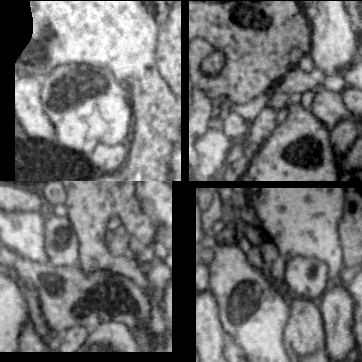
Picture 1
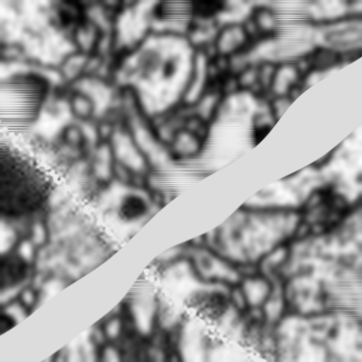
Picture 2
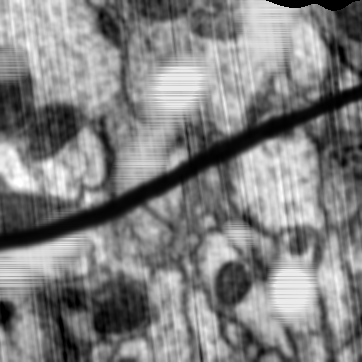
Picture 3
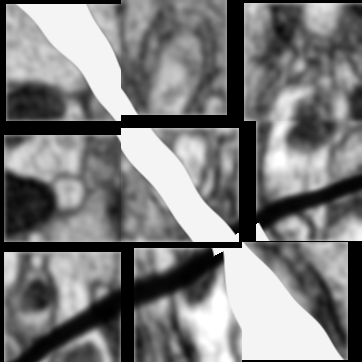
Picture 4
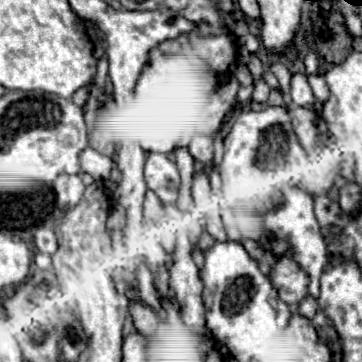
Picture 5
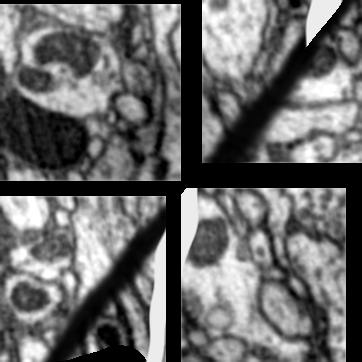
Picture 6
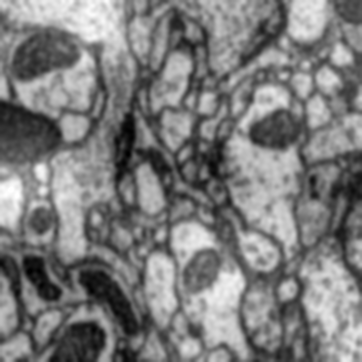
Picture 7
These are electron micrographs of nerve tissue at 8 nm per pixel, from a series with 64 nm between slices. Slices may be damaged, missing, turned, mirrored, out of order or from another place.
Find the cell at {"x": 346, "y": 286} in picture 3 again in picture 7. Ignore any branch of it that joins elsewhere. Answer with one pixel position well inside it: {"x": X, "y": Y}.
{"x": 288, "y": 289}

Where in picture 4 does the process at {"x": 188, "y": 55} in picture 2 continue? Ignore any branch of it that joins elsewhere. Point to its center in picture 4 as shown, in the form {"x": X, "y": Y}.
{"x": 171, "y": 87}

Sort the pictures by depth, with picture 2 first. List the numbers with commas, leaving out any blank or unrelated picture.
2, 6, 5, 4, 7, 1, 3

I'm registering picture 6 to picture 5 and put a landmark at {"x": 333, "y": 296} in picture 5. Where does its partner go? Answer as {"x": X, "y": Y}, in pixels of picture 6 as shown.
{"x": 303, "y": 257}

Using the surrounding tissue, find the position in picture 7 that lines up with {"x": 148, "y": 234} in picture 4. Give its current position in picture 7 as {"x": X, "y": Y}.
{"x": 149, "y": 169}

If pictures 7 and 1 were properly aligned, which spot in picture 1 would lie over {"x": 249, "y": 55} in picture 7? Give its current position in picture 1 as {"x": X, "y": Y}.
{"x": 275, "y": 75}

